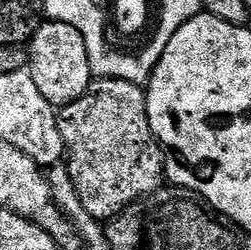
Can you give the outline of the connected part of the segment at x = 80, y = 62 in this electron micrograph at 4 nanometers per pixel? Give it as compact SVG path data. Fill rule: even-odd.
M45 20L35 31L27 46L27 70L31 79L38 87L38 91L57 109L73 103L87 94L94 76L90 69L89 54L82 33L66 22Z

